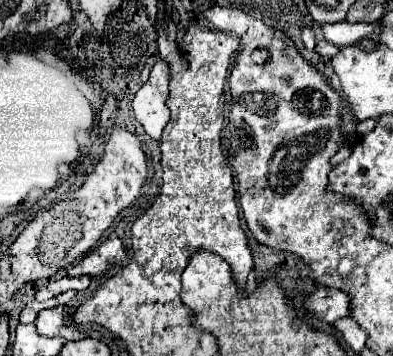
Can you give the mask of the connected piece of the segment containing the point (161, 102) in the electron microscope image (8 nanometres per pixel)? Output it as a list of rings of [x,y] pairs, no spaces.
[[[157,59],[153,65],[153,75],[149,73],[149,81],[137,91],[133,99],[135,119],[155,141],[161,139],[163,127],[169,121],[169,109],[165,107],[165,99],[169,95],[167,85],[169,85],[169,67],[163,59]]]

